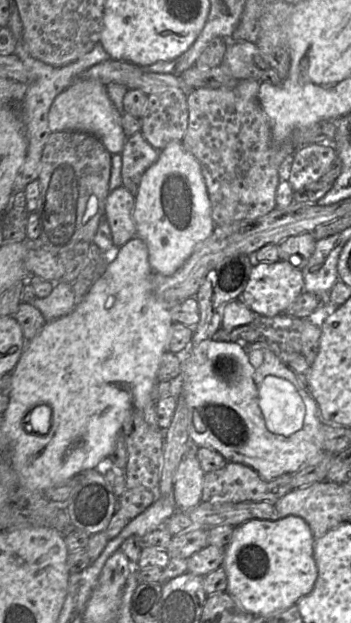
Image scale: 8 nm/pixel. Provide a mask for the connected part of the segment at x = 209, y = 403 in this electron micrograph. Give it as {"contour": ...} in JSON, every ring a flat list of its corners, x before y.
{"contour":[[207,339,192,345,181,354,181,376,183,380,182,396,188,409,188,433,190,439,199,447,208,447,220,453,228,462,241,463,254,469,264,480,270,481,283,474,295,474,301,468,312,465,322,459,323,425,318,406,310,395,302,379,284,363,274,352,261,342,222,341]]}

